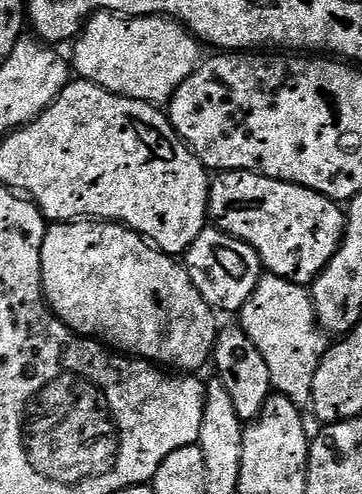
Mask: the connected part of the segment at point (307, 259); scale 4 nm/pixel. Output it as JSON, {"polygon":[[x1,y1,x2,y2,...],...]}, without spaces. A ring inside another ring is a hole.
{"polygon":[[223,171,213,176,210,184,209,218,213,226,252,245,263,268,269,274,303,285,313,283,314,277,323,271,328,261,332,261,346,231,346,216,335,200,295,183,285,183,267,175,258,175,255,171]]}

